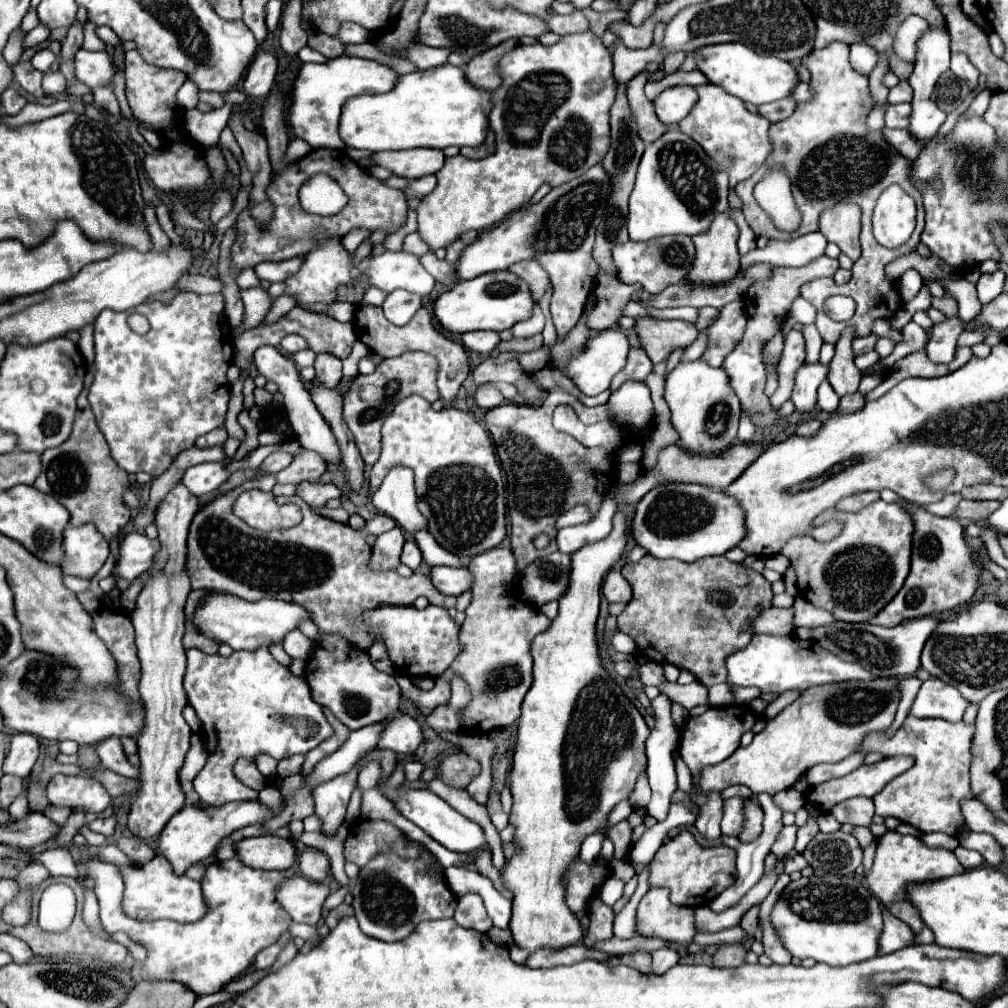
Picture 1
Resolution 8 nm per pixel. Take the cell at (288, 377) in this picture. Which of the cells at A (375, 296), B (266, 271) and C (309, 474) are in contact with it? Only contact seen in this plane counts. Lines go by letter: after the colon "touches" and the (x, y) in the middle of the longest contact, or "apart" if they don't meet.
A: apart
B: apart
C: touches (317, 453)

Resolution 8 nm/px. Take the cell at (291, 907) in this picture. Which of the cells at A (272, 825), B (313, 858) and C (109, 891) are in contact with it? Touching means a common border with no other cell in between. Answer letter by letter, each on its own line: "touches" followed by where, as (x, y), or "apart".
A: apart
B: touches (310, 879)
C: touches (279, 901)

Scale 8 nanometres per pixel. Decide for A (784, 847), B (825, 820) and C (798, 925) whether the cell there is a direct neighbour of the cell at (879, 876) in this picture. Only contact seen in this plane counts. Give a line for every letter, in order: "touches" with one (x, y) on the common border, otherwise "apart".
A: apart
B: apart
C: touches (874, 893)

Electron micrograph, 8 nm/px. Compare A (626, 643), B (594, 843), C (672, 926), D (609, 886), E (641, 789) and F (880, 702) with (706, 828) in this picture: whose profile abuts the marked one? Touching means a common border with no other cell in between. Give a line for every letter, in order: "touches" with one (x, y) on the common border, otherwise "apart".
A: apart
B: apart
C: apart
D: apart
E: apart
F: touches (712, 791)

